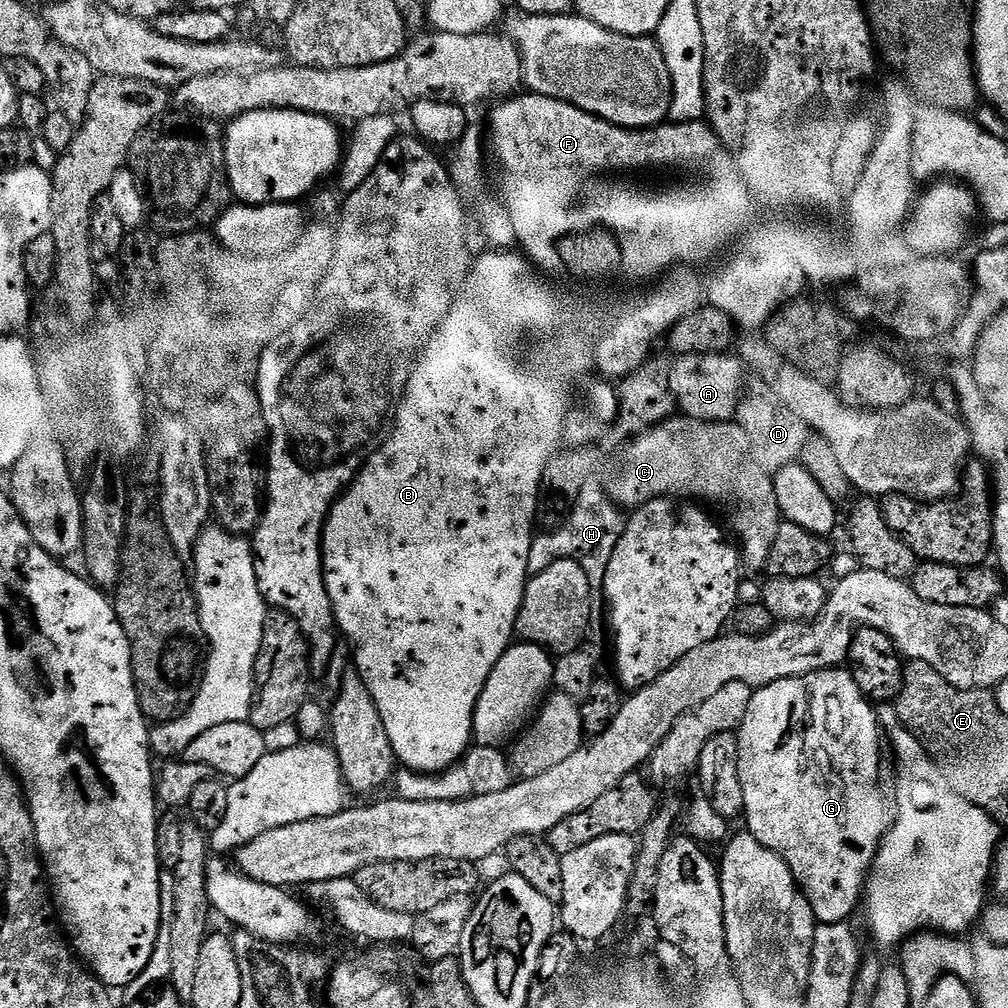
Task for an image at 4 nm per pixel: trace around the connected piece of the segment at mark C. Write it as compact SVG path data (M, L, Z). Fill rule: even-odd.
M676 414L629 440L616 460L616 473L606 480L606 491L614 503L624 510L665 498L721 504L736 531L743 567L767 569L782 523L776 482L773 473L762 470L758 458L754 458L754 446L750 446L750 438L746 438L740 424L732 420L706 422Z

